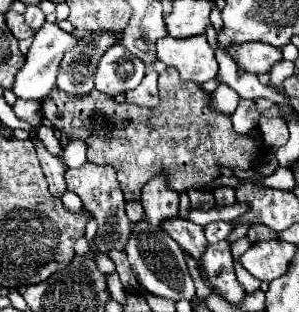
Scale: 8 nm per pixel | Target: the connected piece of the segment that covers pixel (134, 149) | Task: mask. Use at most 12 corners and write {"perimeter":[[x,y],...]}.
{"perimeter":[[177,69],[159,105],[53,87],[43,117],[87,161],[115,167],[125,201],[165,173],[207,185],[249,169],[263,147],[209,111]]}

